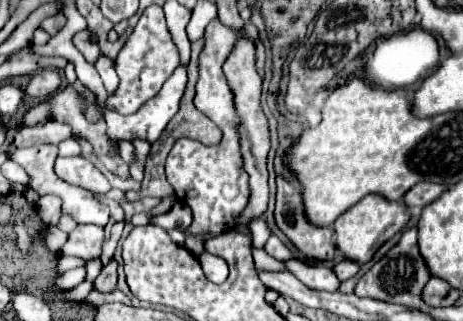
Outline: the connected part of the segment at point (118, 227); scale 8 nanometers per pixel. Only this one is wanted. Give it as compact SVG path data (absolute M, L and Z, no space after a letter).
M125 220L116 222L111 229L109 239L104 240L102 247L102 255L100 257L102 267L105 267L105 265L107 265L107 262L111 261L111 257L113 257L118 242L120 241L121 232L125 224Z

